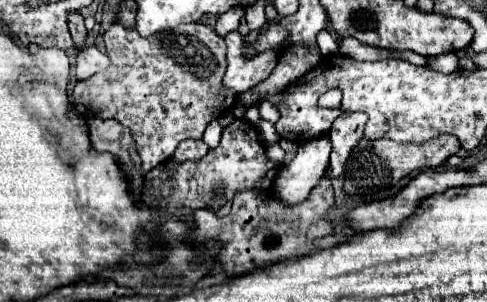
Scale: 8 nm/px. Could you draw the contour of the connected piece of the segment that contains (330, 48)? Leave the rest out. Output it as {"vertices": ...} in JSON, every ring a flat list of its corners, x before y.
{"vertices":[[322,30,322,34,318,34,318,48,322,50,324,56,338,52,338,44,336,44,336,40,330,36,328,30]]}

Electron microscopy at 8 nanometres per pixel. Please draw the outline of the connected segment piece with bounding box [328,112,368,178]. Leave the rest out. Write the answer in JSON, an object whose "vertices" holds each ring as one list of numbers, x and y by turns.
{"vertices":[[344,112,334,120,330,130,332,156,330,156,330,178,338,178,344,170,346,158,350,156,356,142,364,136,368,116,364,112]]}

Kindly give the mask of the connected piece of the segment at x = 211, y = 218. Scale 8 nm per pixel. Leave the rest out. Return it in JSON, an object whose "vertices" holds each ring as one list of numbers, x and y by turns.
{"vertices":[[326,176,310,192,310,196,296,206,286,206,272,190,268,192,246,190,234,196,232,210,224,218,218,218,210,210,196,210,194,214,194,220,198,224,196,240,198,242,206,238,224,240,224,250,220,250,218,262,222,264,228,276,240,276,250,270,274,264,280,258,296,258,316,252,318,250,316,242,324,236,332,236,334,232,332,222,326,220,326,214,332,208,334,208,334,190]]}

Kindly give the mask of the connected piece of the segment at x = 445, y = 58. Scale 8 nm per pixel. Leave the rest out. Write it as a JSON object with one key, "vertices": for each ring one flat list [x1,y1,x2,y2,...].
{"vertices":[[452,52,452,54,442,54,442,56,436,56,436,58,428,58,428,66,432,66,432,70,436,70,436,72,450,74,450,72,458,70,458,56]]}

